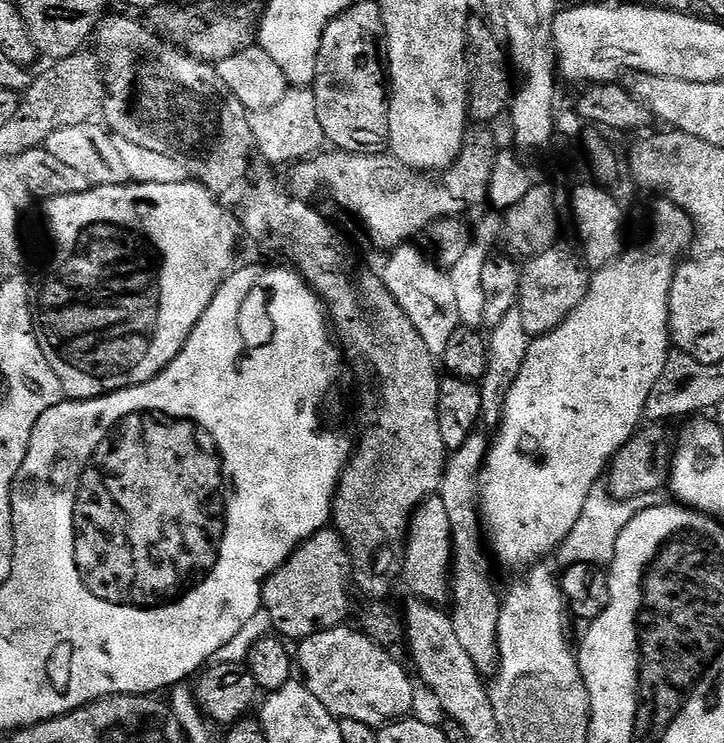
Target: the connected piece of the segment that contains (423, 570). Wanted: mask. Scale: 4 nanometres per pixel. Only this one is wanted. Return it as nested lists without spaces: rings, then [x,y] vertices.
[[[439,495],[428,497],[420,503],[404,538],[402,557],[402,584],[412,591],[411,595],[427,604],[444,606],[449,603],[449,568],[452,566],[452,542],[449,515]]]

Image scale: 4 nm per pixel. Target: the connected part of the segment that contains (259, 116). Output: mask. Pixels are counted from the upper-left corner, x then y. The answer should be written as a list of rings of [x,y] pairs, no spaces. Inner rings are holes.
[[[289,87],[278,105],[269,110],[253,112],[249,115],[250,130],[254,130],[255,144],[264,159],[273,166],[291,165],[301,158],[307,158],[319,151],[325,143],[322,122],[318,122],[316,93],[311,87]]]

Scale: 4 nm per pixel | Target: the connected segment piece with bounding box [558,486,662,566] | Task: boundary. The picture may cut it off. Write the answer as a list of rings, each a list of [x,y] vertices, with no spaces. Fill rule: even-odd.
[[[607,487],[592,488],[586,498],[586,506],[582,506],[582,516],[578,518],[578,522],[574,522],[574,528],[570,530],[570,534],[566,534],[566,538],[559,546],[558,557],[560,556],[561,565],[611,565],[613,558],[616,557],[618,534],[626,530],[626,526],[637,514],[644,512],[647,508],[657,508],[661,503],[661,497],[656,494],[619,500],[608,492]]]

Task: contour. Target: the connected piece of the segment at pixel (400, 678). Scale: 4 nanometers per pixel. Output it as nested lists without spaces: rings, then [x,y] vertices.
[[[348,627],[331,628],[299,641],[300,653],[295,653],[294,660],[299,675],[300,672],[304,675],[303,684],[331,716],[340,720],[354,718],[357,722],[380,726],[407,717],[416,700],[409,669],[404,669],[393,653],[379,648],[363,632]]]

